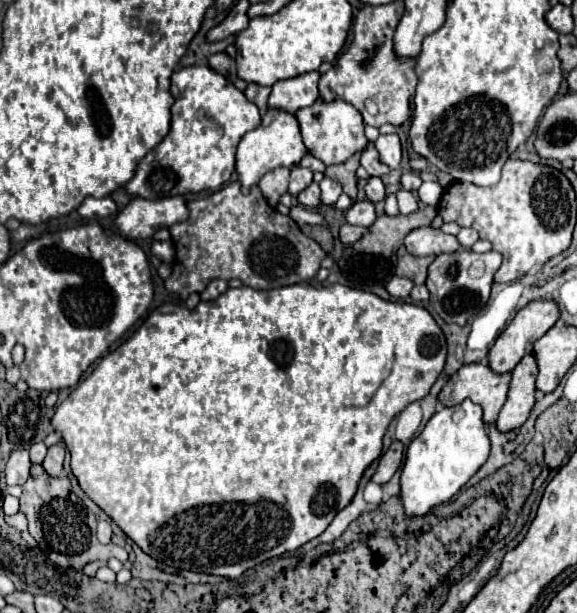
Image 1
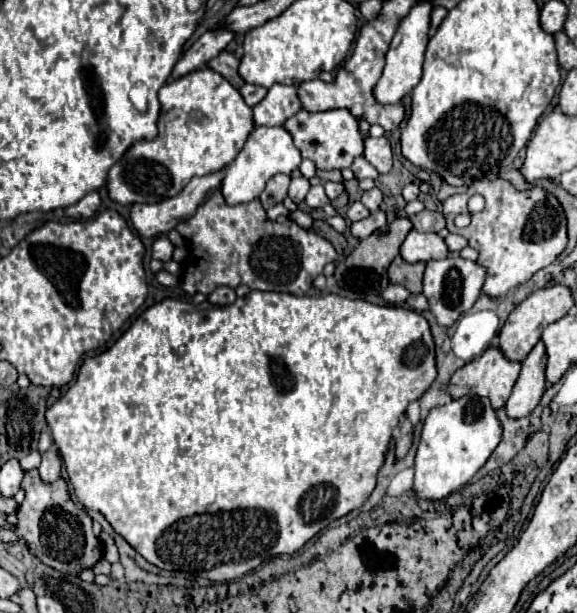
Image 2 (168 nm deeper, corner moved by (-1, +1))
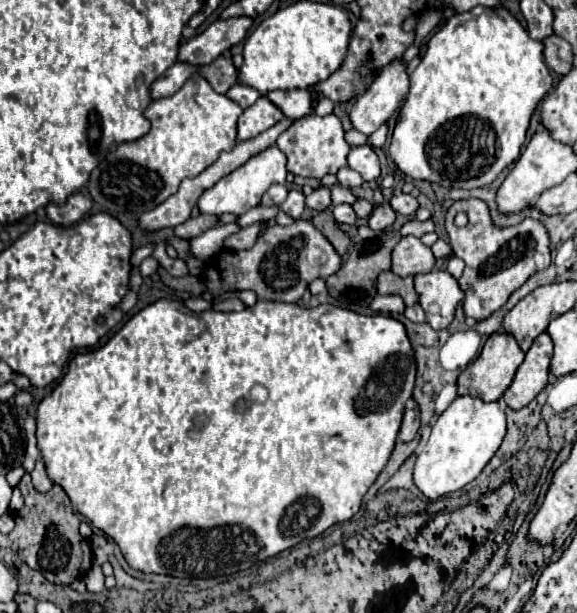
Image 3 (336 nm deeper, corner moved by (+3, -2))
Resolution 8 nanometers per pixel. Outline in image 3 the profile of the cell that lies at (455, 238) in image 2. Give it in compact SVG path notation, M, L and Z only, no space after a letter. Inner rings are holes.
M437 239L435 245L431 247L431 251L433 251L433 255L435 255L437 259L447 259L447 257L453 253L449 241L443 241L443 239Z

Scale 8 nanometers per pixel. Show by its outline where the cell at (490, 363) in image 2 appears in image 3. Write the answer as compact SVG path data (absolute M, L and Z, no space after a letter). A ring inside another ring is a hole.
M493 333L487 339L487 343L483 345L481 355L471 365L467 365L467 369L459 375L457 395L471 395L471 397L479 397L483 401L497 401L511 385L511 381L517 373L517 367L523 363L523 357L525 357L525 353L519 349L517 341L511 335Z

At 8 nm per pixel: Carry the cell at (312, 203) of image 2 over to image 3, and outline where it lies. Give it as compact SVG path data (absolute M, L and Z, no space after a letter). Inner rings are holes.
M319 187L319 189L315 189L311 195L307 195L305 205L307 205L309 209L315 209L315 211L323 211L323 209L331 207L329 187Z

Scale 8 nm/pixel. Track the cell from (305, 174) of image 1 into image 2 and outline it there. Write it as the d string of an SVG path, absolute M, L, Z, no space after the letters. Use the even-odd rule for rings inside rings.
M297 176L291 180L291 186L289 186L289 198L295 202L295 204L301 204L305 200L309 192L309 180L303 178L303 176Z

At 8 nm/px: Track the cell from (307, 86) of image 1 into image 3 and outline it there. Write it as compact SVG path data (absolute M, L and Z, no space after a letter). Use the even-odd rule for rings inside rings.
M261 95L259 101L255 101L255 105L247 107L243 111L243 115L239 117L237 137L241 141L251 139L251 137L257 137L265 129L277 125L281 119L285 119L283 111L277 105L273 105L265 95Z

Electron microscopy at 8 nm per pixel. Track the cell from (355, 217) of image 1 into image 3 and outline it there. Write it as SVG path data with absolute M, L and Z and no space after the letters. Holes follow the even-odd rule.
M335 205L333 215L335 215L335 221L339 221L339 223L347 223L347 225L357 223L357 215L351 205Z

